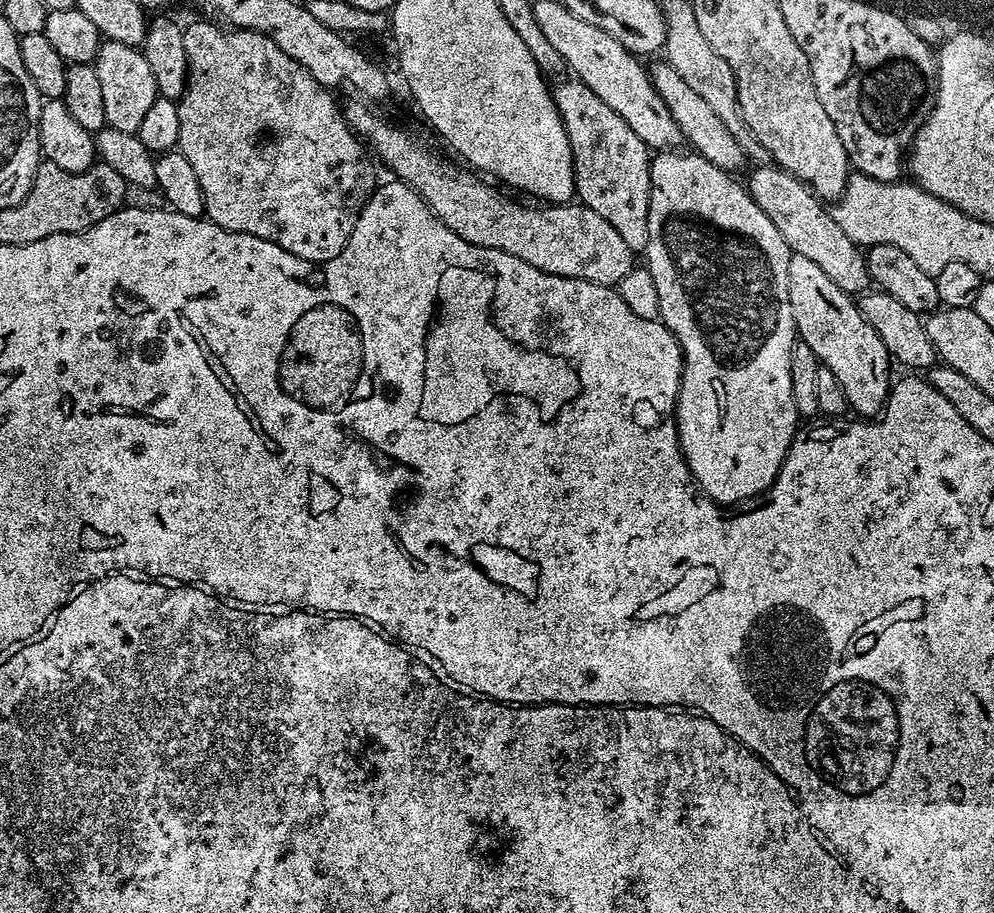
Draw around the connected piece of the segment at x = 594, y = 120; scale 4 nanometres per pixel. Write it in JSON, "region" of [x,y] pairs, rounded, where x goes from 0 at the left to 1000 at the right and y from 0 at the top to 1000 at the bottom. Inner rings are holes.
{"region":[[[570,87],[563,93],[558,93],[557,104],[559,119],[563,122],[567,141],[573,151],[575,181],[579,192],[579,215],[582,222],[598,230],[598,234],[603,234],[605,239],[610,239],[610,243],[614,243],[614,248],[618,248],[618,252],[626,256],[630,269],[634,269],[638,278],[651,277],[654,261],[652,231],[654,230],[654,199],[656,198],[654,164],[648,159],[646,151],[642,151],[642,147],[638,147],[638,142],[634,142],[634,138],[630,138],[630,134],[626,134],[626,129],[618,125],[618,120],[614,120],[614,116],[610,116],[606,107],[602,107],[602,103],[598,103],[598,99],[591,96],[585,88]]]}

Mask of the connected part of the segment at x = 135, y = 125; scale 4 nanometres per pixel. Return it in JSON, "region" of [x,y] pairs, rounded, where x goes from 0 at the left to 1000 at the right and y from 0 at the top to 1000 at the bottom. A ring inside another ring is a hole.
{"region":[[[106,43],[101,49],[95,73],[103,94],[103,114],[107,116],[108,139],[124,145],[140,146],[143,131],[159,108],[155,77],[140,51],[132,53],[123,46]]]}

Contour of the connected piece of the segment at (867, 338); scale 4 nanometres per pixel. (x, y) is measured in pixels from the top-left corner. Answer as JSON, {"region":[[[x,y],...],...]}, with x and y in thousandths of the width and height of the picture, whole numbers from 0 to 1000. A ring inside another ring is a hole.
{"region":[[[798,278],[793,297],[793,317],[795,318],[795,340],[799,344],[801,367],[815,383],[819,383],[826,400],[843,414],[843,423],[853,437],[854,448],[862,451],[865,458],[884,457],[889,439],[895,428],[893,399],[895,391],[887,370],[879,366],[879,357],[871,353],[862,330],[852,320],[848,320],[815,283]]]}

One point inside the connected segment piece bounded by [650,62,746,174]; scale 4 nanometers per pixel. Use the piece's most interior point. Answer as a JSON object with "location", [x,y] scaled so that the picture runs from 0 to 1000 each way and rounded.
{"location":[711,149]}

